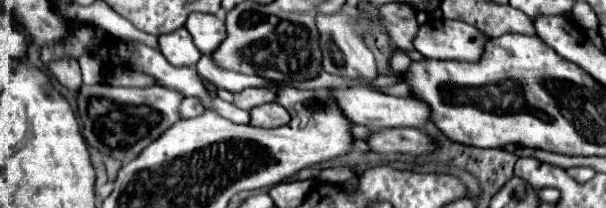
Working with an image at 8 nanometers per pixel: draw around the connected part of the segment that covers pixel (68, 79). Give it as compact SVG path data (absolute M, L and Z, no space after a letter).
M77 58L53 60L47 66L63 86L67 86L69 90L79 90L79 86L81 86L81 68L79 68Z

